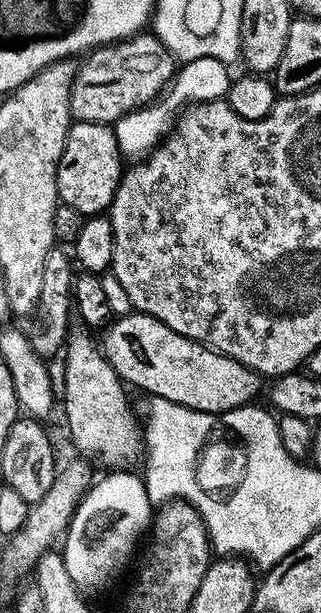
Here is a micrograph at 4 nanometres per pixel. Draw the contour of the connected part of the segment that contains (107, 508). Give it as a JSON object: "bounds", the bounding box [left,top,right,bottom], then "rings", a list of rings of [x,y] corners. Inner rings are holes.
{"bounds":[61,470,153,594],"rings":[[[131,470],[108,471],[104,480],[96,479],[91,487],[87,489],[86,499],[91,500],[92,518],[95,520],[111,519],[111,524],[115,528],[78,528],[78,526],[72,526],[65,533],[65,539],[62,541],[62,544],[64,544],[61,544],[65,570],[69,570],[69,578],[73,578],[75,585],[84,593],[89,594],[89,592],[97,591],[98,588],[109,587],[122,574],[123,567],[130,562],[135,547],[137,547],[137,552],[145,536],[144,530],[150,529],[153,519],[153,505],[146,493],[144,477],[139,474],[134,476],[133,473],[134,471]]]}

